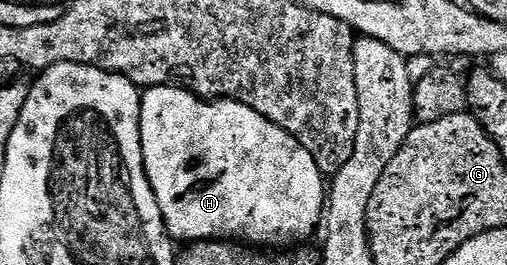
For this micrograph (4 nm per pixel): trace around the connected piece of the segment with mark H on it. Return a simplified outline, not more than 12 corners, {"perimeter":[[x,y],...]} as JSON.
{"perimeter":[[181,86],[142,91],[176,243],[295,248],[325,175],[289,132]]}

